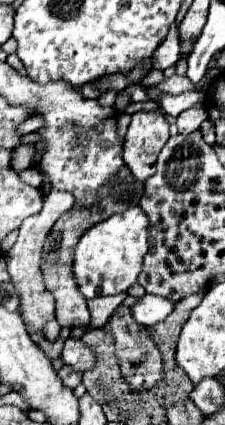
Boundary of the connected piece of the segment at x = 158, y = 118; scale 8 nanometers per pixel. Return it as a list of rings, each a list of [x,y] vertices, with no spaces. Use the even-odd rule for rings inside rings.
[[[162,110],[156,112],[136,112],[128,126],[124,142],[124,162],[132,170],[134,178],[144,182],[156,170],[156,158],[162,146],[168,142],[170,124],[166,122]]]

